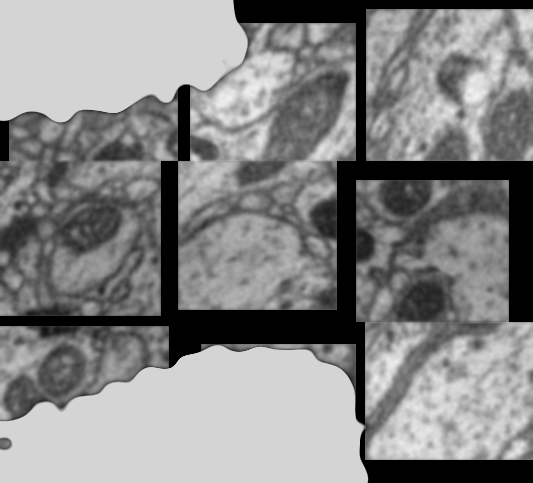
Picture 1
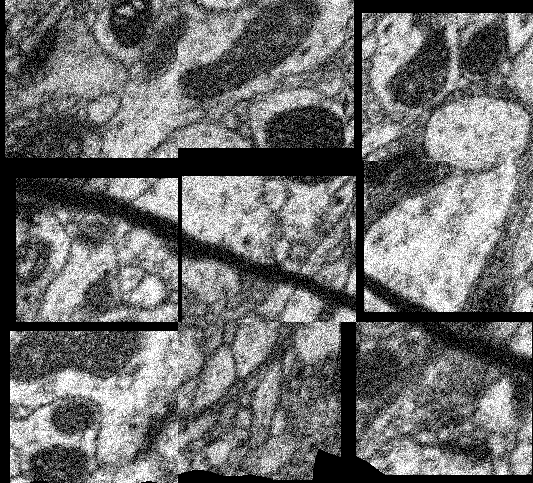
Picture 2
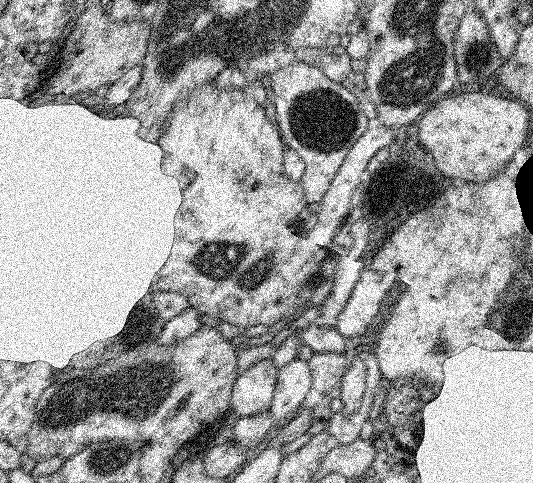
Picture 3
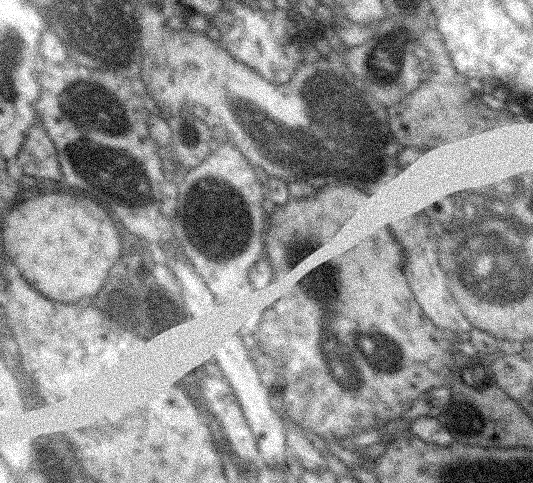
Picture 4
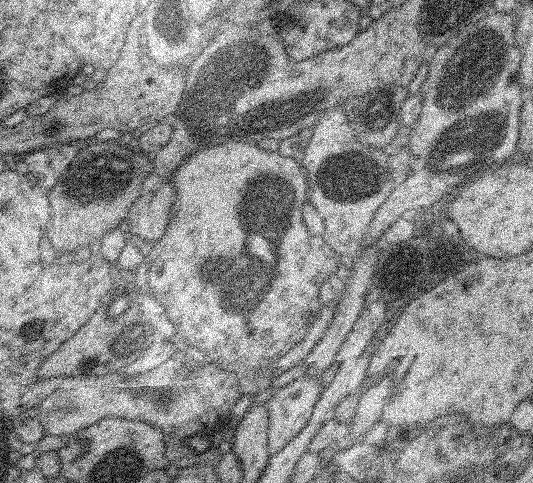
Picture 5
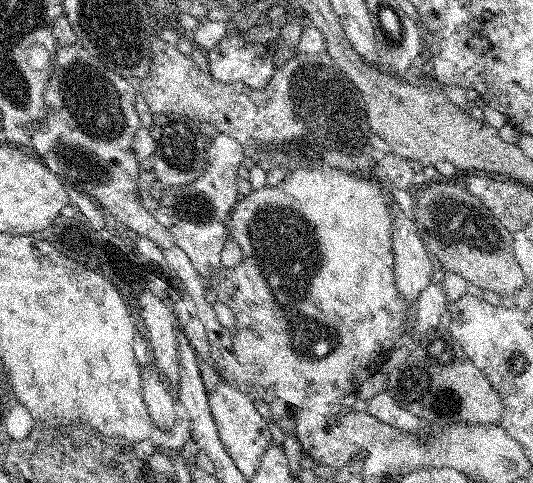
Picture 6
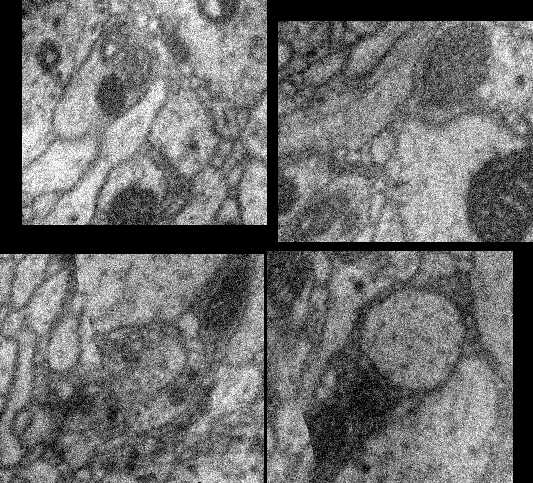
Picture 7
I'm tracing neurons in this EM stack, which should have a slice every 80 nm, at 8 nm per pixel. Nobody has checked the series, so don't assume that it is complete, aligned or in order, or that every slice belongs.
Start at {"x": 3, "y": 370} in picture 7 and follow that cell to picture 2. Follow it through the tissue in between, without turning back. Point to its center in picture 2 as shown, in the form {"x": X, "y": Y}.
{"x": 220, "y": 373}

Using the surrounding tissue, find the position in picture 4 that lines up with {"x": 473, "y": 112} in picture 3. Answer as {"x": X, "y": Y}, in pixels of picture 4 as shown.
{"x": 53, "y": 220}

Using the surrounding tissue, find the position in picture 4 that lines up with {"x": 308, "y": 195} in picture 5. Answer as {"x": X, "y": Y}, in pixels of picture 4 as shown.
{"x": 260, "y": 248}

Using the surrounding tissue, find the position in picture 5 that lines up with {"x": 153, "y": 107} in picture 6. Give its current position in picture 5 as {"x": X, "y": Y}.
{"x": 407, "y": 75}

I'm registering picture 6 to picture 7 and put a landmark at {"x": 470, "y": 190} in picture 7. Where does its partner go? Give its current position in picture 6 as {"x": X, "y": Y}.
{"x": 322, "y": 235}

